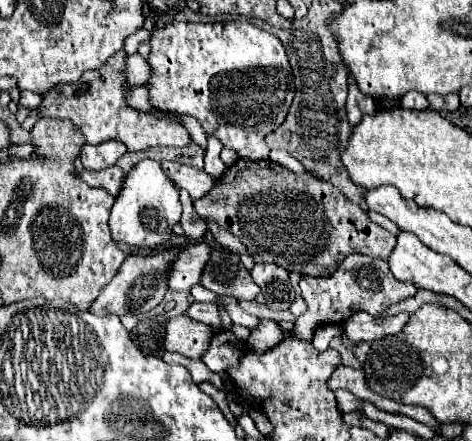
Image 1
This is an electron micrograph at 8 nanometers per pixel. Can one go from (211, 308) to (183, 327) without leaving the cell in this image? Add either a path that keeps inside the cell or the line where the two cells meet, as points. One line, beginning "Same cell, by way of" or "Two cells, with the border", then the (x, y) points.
Two cells, with the border (184, 315), (191, 318), (191, 320), (196, 320), (197, 322), (205, 324), (205, 326), (209, 326), (211, 330), (214, 330), (215, 334)

